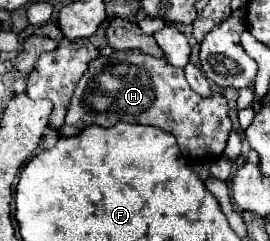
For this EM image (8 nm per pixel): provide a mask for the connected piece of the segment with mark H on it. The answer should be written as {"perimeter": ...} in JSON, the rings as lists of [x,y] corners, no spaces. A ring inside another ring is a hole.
{"perimeter":[[[113,52],[111,56],[99,56],[93,62],[89,62],[89,70],[79,80],[75,94],[71,98],[71,104],[67,108],[65,126],[59,130],[63,136],[75,136],[83,128],[91,124],[99,126],[115,126],[117,122],[131,122],[131,124],[151,124],[157,126],[177,138],[177,144],[181,148],[183,158],[189,164],[205,164],[217,160],[227,144],[227,136],[231,132],[231,118],[229,118],[229,106],[221,92],[213,92],[211,96],[197,94],[185,80],[183,68],[171,66],[167,58],[153,58],[143,52]]]}

